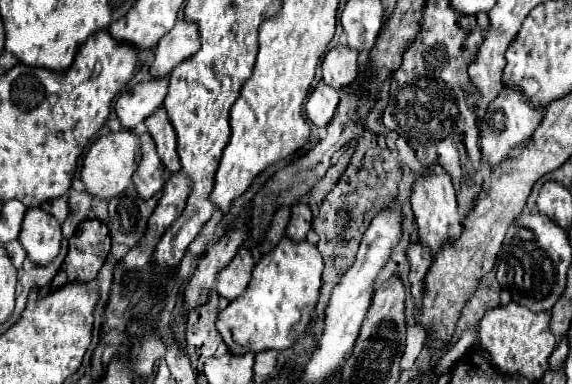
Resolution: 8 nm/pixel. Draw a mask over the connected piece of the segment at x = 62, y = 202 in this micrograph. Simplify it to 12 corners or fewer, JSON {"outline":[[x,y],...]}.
{"outline":[[67,195],[45,201],[41,207],[59,223],[67,219]]}

